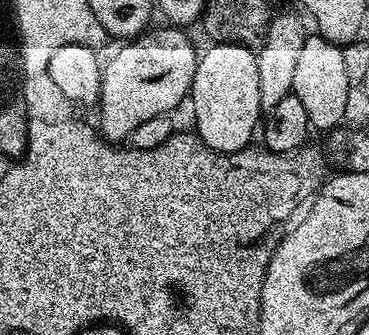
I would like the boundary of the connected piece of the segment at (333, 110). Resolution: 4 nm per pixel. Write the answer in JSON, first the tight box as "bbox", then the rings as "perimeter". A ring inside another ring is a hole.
{"bbox":[291,33,353,132],"perimeter":[[[318,33],[308,34],[305,45],[301,45],[301,53],[293,73],[291,94],[301,101],[310,126],[316,132],[333,130],[346,117],[347,102],[353,94],[351,82],[345,73],[343,47],[330,43]]]}

